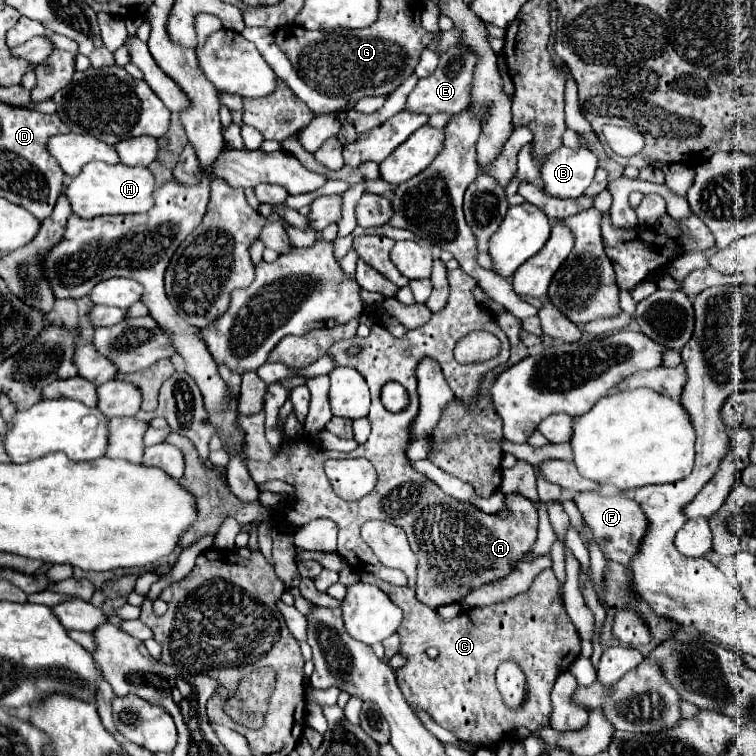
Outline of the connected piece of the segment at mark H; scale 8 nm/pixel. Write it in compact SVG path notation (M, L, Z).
M89 162L81 168L81 172L65 186L63 194L71 202L73 214L79 218L95 218L105 214L137 214L147 212L153 206L153 174L147 168L133 168L123 164L105 164L105 162Z

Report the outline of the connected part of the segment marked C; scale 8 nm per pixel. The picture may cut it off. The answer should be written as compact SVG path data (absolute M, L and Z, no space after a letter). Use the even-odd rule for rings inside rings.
M551 568L543 570L527 592L497 604L473 608L471 612L461 612L451 620L443 620L437 610L419 602L415 594L405 594L405 588L381 582L371 574L361 574L361 580L385 590L403 610L403 622L397 632L401 636L399 652L407 656L407 664L397 670L397 684L409 704L427 710L439 726L453 732L459 740L485 748L491 744L497 746L495 742L519 726L525 726L531 734L549 726L549 694L555 678L575 662L581 644L577 628L557 596L559 582ZM429 646L439 648L435 660L425 654ZM505 660L517 662L527 676L527 698L517 710L503 704L495 684L495 670Z

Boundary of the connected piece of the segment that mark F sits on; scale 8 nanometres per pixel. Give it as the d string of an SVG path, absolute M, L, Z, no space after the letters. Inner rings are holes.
M579 492L573 496L583 520L593 532L593 540L605 550L605 558L627 564L631 562L631 554L635 554L635 546L639 546L639 538L643 538L643 510L639 510L635 500L623 496L601 496L599 492Z

